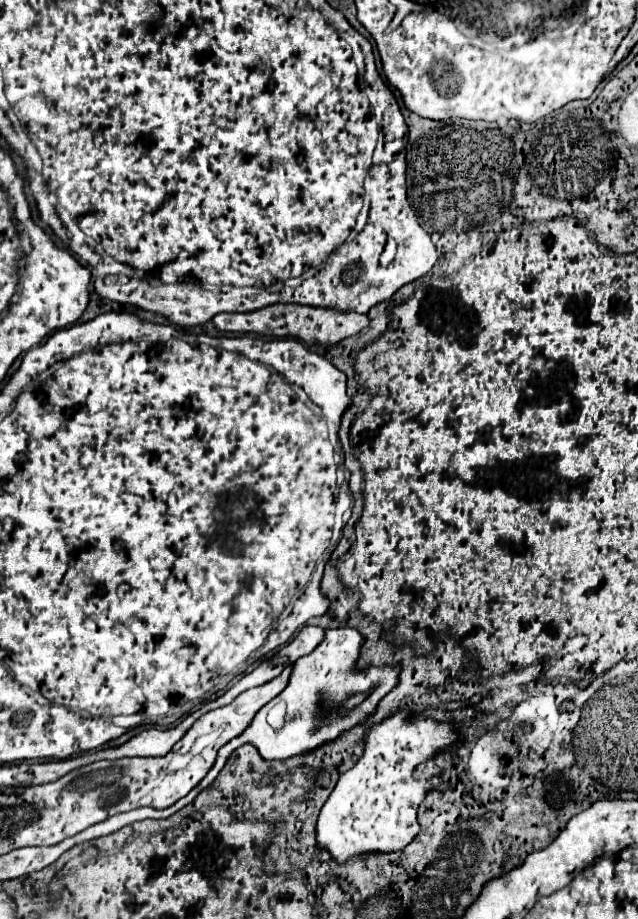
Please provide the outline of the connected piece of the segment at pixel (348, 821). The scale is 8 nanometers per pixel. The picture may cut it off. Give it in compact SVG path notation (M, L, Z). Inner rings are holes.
M398 712L384 722L376 724L366 734L364 756L356 762L356 770L340 776L336 788L320 810L316 824L318 846L330 850L338 862L346 862L354 854L366 852L396 852L414 840L420 832L416 810L426 792L436 786L438 778L430 784L420 784L412 778L412 768L428 760L434 752L452 748L460 736L452 724L440 724L432 718L410 720L408 712Z

